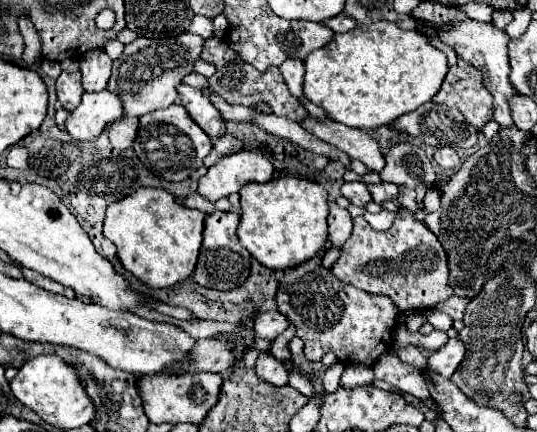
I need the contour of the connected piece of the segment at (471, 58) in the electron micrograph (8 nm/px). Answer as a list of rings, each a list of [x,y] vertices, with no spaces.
[[[475,20],[451,22],[441,28],[435,28],[435,26],[423,22],[423,28],[427,30],[429,36],[435,36],[441,42],[445,42],[447,46],[451,46],[459,54],[459,58],[463,58],[467,64],[471,64],[485,76],[485,88],[493,94],[493,120],[503,128],[515,126],[511,112],[509,112],[509,104],[507,104],[507,98],[511,94],[515,94],[515,90],[509,82],[509,58],[507,58],[509,36],[505,32],[497,30],[493,24],[483,24],[483,22],[475,22]]]

